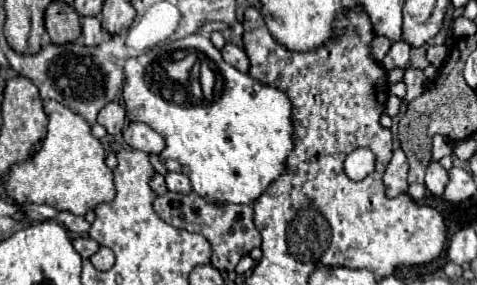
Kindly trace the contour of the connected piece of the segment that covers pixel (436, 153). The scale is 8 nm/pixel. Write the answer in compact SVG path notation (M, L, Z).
M436 135L432 142L432 160L438 162L444 156L451 155L451 143L441 135Z

